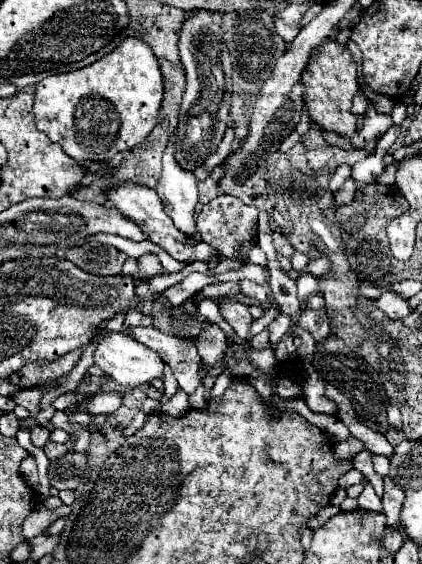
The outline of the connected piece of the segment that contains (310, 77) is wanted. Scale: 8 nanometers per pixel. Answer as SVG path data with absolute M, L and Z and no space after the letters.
M335 39L323 41L317 49L313 49L313 57L309 59L309 65L303 71L301 79L305 93L303 101L307 107L309 117L325 127L327 131L333 131L337 135L343 135L351 139L351 143L357 149L375 149L376 139L379 135L384 134L392 125L391 115L379 115L375 107L369 103L365 115L353 115L351 109L351 99L359 91L357 87L357 65L347 49L347 45L337 43Z

